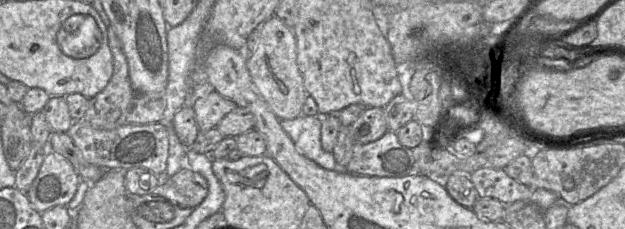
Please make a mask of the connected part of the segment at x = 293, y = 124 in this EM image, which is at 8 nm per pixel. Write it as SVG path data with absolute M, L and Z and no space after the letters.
M301 114L291 120L280 120L280 125L300 154L324 169L337 170L339 168L333 153L322 148L322 117L320 115Z

